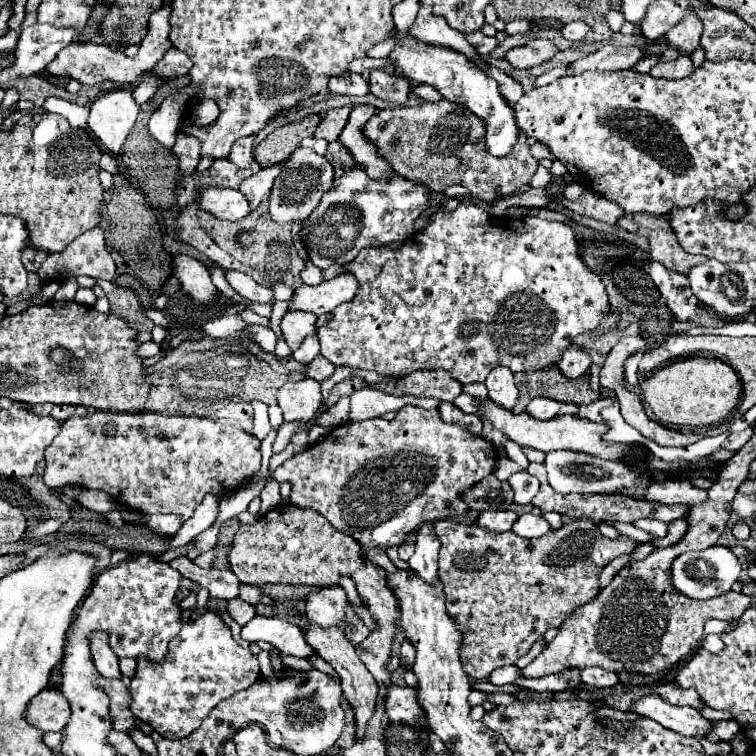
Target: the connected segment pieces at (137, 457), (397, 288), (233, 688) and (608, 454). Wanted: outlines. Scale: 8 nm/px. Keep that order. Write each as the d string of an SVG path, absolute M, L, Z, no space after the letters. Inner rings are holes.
M93 411L85 417L69 417L61 433L45 451L45 485L59 489L63 485L81 485L85 489L103 489L115 503L143 513L177 513L187 521L207 493L223 497L239 487L243 479L253 477L261 467L259 439L225 421L213 421L187 415L163 413L125 413Z
M463 199L455 211L437 209L431 215L431 223L423 231L411 235L403 243L403 247L397 251L379 249L379 247L363 249L349 263L349 271L357 277L361 287L351 301L339 305L333 311L333 319L327 325L319 327L317 337L321 343L321 355L325 359L329 359L335 367L349 365L353 369L369 369L369 371L377 371L381 375L407 375L417 369L445 369L459 383L475 383L475 381L485 381L489 371L499 365L509 367L513 373L543 369L551 363L557 363L561 359L563 349L569 347L571 341L579 333L595 329L599 325L599 319L603 319L603 311L607 311L607 307L611 307L609 295L607 295L607 289L605 289L601 277L585 265L585 261L579 253L577 235L573 233L573 229L569 225L545 221L539 217L525 217L525 219L487 217L485 209L481 205L475 205L469 199Z
M207 611L195 621L183 625L181 633L169 643L169 657L163 663L139 659L137 673L131 679L131 711L139 721L149 723L165 739L181 739L199 729L203 719L223 699L251 687L259 679L257 657L237 645L223 619ZM211 645L211 653L203 647ZM145 705L155 711L145 711Z
M475 397L477 405L479 405L479 413L481 417L485 417L487 421L491 421L491 425L499 431L503 431L503 435L507 435L511 441L515 441L521 447L531 447L531 449L539 449L543 453L555 451L555 449L569 449L569 451L581 451L593 457L601 457L601 459L623 459L623 461L631 461L633 451L627 445L615 445L603 439L603 433L607 431L607 427L603 423L593 423L589 419L577 417L577 415L559 415L555 419L547 419L547 421L539 421L533 415L527 415L527 411L523 413L513 413L505 407L497 407L497 403L491 403L491 399L479 399Z

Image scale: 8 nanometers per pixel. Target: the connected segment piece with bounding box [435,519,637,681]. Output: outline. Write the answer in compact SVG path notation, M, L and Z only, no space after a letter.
M453 519L435 521L435 533L441 539L439 579L443 581L447 597L447 613L457 619L459 631L463 633L463 671L477 681L485 681L489 673L501 665L517 663L549 627L559 627L577 605L593 599L599 593L599 573L603 567L619 555L633 551L637 545L629 537L603 537L597 525L587 519L565 523L561 529L549 531L537 539L525 539L513 531L491 533L477 525L463 525Z

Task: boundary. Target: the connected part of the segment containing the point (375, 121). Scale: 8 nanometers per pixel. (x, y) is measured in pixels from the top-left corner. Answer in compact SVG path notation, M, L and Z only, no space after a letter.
M447 99L437 103L425 101L417 107L383 109L365 125L365 135L379 147L401 177L423 183L433 191L463 185L477 199L493 201L527 185L539 161L531 155L523 131L519 131L519 143L515 143L511 155L503 159L487 155L487 151L483 151L483 131L487 131L487 123L471 115L463 103L447 103Z

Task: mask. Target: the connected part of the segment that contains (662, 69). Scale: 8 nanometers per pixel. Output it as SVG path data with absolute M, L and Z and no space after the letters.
M679 57L675 61L667 61L667 63L657 63L649 73L653 77L665 77L665 79L683 79L687 75L691 75L697 67L693 65L691 57Z

